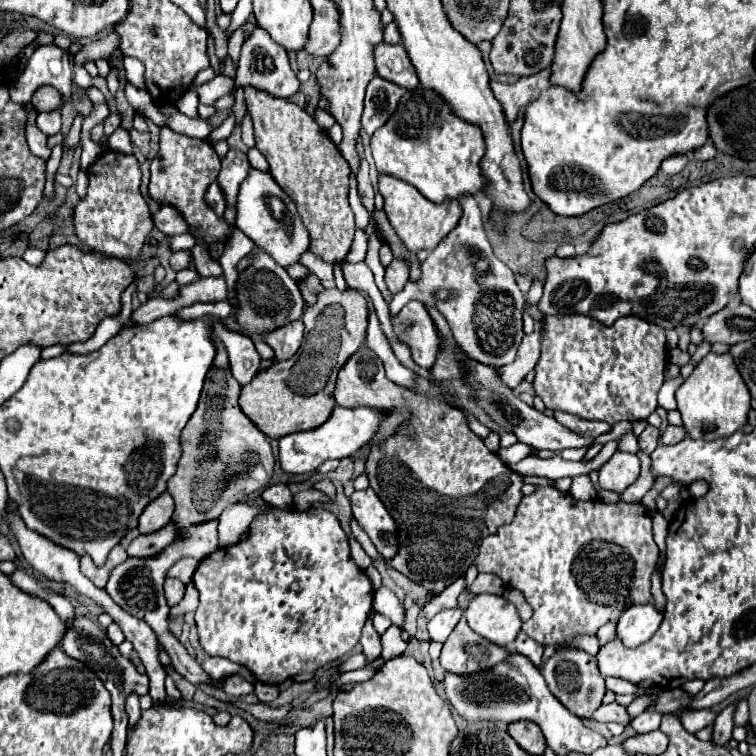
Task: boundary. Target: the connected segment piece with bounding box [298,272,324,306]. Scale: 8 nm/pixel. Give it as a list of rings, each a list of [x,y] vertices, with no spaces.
[[[310,272],[306,278],[302,278],[298,288],[300,288],[300,292],[302,292],[304,300],[306,300],[306,306],[312,306],[316,302],[316,294],[320,294],[324,290],[322,282],[318,280],[318,276],[314,272]]]

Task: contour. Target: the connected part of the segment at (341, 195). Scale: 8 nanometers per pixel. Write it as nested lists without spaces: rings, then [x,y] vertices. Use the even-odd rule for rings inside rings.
[[[244,88],[246,104],[252,114],[256,148],[266,156],[270,174],[276,184],[294,200],[298,216],[308,228],[310,250],[328,264],[342,262],[354,238],[354,212],[348,204],[348,174],[344,156],[310,114],[298,104],[284,98],[274,98],[262,90]]]

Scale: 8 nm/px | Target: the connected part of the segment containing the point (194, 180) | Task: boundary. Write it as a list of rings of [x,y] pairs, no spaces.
[[[168,126],[160,128],[160,152],[150,164],[150,196],[160,200],[162,204],[176,206],[186,222],[190,224],[192,234],[196,240],[204,240],[206,244],[212,244],[216,240],[226,240],[230,236],[228,224],[218,218],[204,202],[204,192],[210,182],[216,180],[220,170],[220,158],[214,152],[212,144],[206,140],[196,140],[184,134],[174,132]]]

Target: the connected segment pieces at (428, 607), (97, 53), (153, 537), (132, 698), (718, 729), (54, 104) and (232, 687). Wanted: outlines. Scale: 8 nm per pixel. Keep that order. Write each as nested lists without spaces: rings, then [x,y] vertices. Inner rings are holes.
[[[464,578],[456,580],[454,584],[450,584],[444,592],[432,596],[432,598],[424,604],[424,608],[422,608],[426,620],[432,620],[432,616],[436,616],[438,612],[442,612],[442,610],[446,610],[446,608],[450,608],[450,606],[458,606],[458,604],[456,604],[456,598],[462,594],[462,590],[464,590]]]
[[[110,32],[106,38],[90,42],[78,54],[74,54],[72,66],[74,68],[82,68],[88,60],[96,62],[98,58],[106,58],[108,60],[108,56],[114,52],[114,48],[118,48],[118,36],[116,36],[116,32]]]
[[[168,522],[164,528],[160,528],[160,532],[154,532],[154,534],[140,534],[138,538],[134,538],[128,546],[128,556],[154,556],[158,552],[162,552],[172,540],[176,538],[176,522]]]
[[[136,692],[128,694],[126,698],[126,712],[128,712],[128,718],[130,718],[130,726],[134,726],[140,718],[140,704],[138,704],[138,696]]]
[[[732,702],[728,704],[718,716],[716,716],[716,722],[714,722],[714,736],[712,736],[712,742],[714,744],[728,744],[728,740],[732,738],[732,728],[734,728],[734,710],[736,710],[738,702]]]
[[[40,86],[34,94],[32,94],[32,104],[36,106],[36,110],[56,110],[62,104],[60,92],[52,86]]]
[[[232,675],[225,679],[222,690],[231,697],[240,697],[254,690],[254,684],[244,680],[242,676]]]

